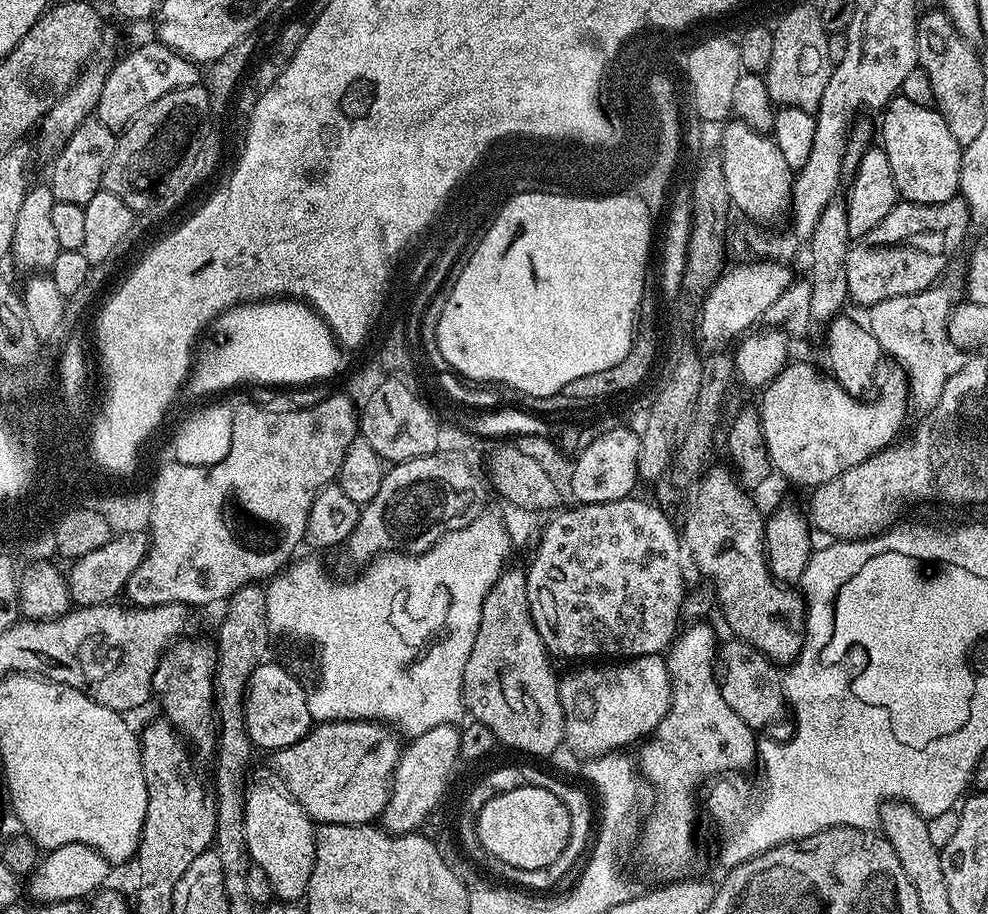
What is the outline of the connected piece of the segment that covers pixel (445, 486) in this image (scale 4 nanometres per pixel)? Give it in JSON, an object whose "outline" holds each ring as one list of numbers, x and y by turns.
{"outline":[[437,450,433,456,410,458,401,464,392,464,382,478,382,490,374,494,369,504,360,509,360,521,350,538,343,545,342,553,352,564,367,566,381,554,399,552,401,554,419,554,430,550,446,534,462,530,474,518,486,511,484,504,490,497,485,477,464,456,447,456,444,450]]}

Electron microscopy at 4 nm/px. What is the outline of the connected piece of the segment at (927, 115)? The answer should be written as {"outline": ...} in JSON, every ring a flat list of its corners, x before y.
{"outline":[[895,95,882,110,884,116,878,124,878,140,886,158,890,158,890,170,894,170,897,193,910,203,944,203,960,191,959,174,962,171,962,146,950,134,946,118,935,107,918,106,910,98]]}

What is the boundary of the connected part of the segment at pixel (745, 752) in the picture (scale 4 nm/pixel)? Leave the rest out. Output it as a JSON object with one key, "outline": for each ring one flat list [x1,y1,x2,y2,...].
{"outline":[[692,622,688,629,681,631,679,635,672,640,670,647,666,652,666,659,668,662,668,677,672,683,672,701,668,707,668,713,662,718,662,722,658,722,658,726,652,732,652,735,647,737,639,745,640,756,638,755,638,771,650,787,656,791,656,805,652,808,652,813,644,820,644,829,640,832,640,852,644,855,644,864,652,872,657,872,662,878,680,878,685,875,684,867,691,862,696,856,696,840,692,837,692,831,696,828,696,791,700,788,700,783,703,782,707,776,711,778,720,778,725,774,732,774,728,772,744,772,748,767,755,765,758,760,758,736,757,733,750,726,746,726,746,722,742,722,742,718,738,718,738,714,734,714,734,710,730,710,730,706,726,706,726,698,722,698,722,690,720,689,720,681,716,670,716,649,718,647,718,639,712,633,712,628,708,624,696,624,700,622]]}

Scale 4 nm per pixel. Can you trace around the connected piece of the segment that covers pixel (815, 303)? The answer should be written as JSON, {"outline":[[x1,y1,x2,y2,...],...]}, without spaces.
{"outline":[[833,202,822,210,818,218,818,226,814,234,808,239,806,252,812,259,812,293,810,294,810,314,813,321,827,322,835,316,841,315,844,303,848,304,850,297,847,286,847,256,853,243,850,226,846,222,846,207,843,203]]}

